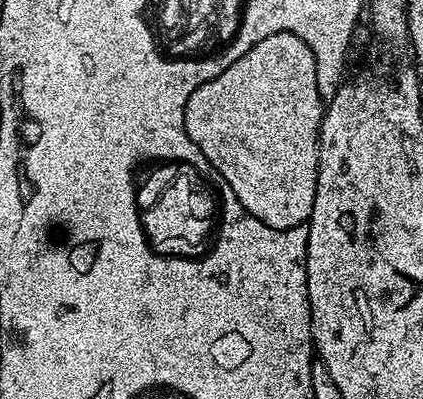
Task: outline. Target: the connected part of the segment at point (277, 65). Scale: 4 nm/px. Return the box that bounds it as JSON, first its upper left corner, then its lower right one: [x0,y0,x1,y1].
[184,33,324,231]

